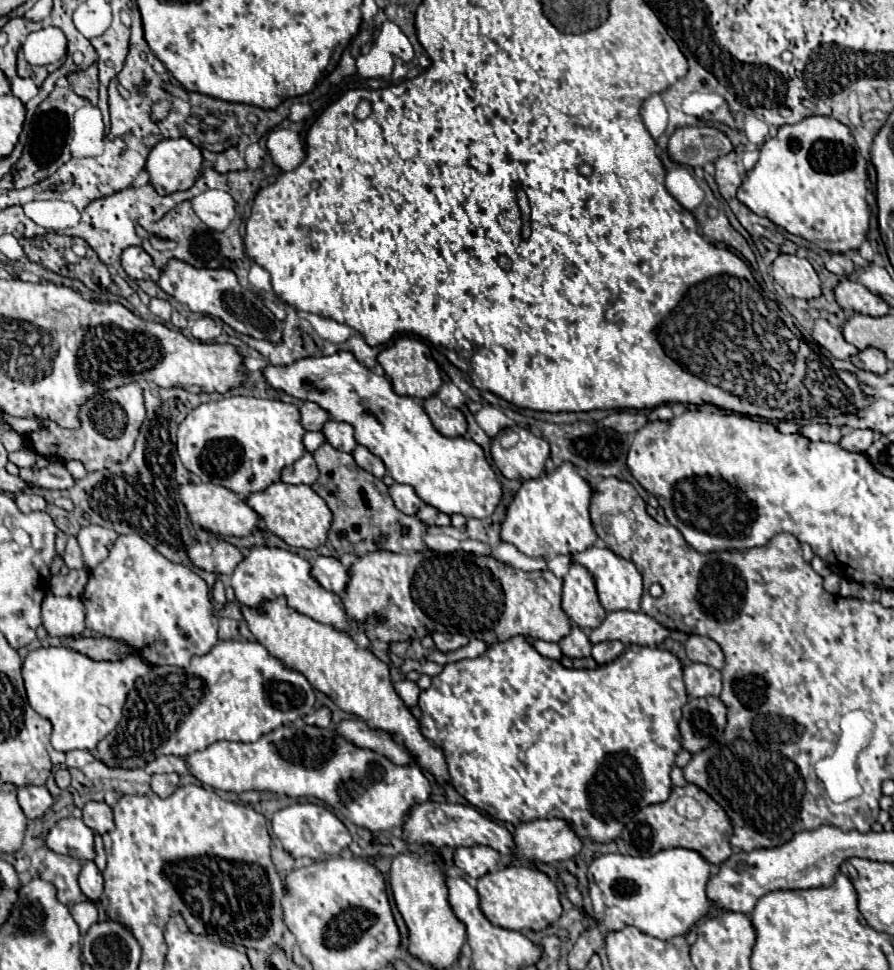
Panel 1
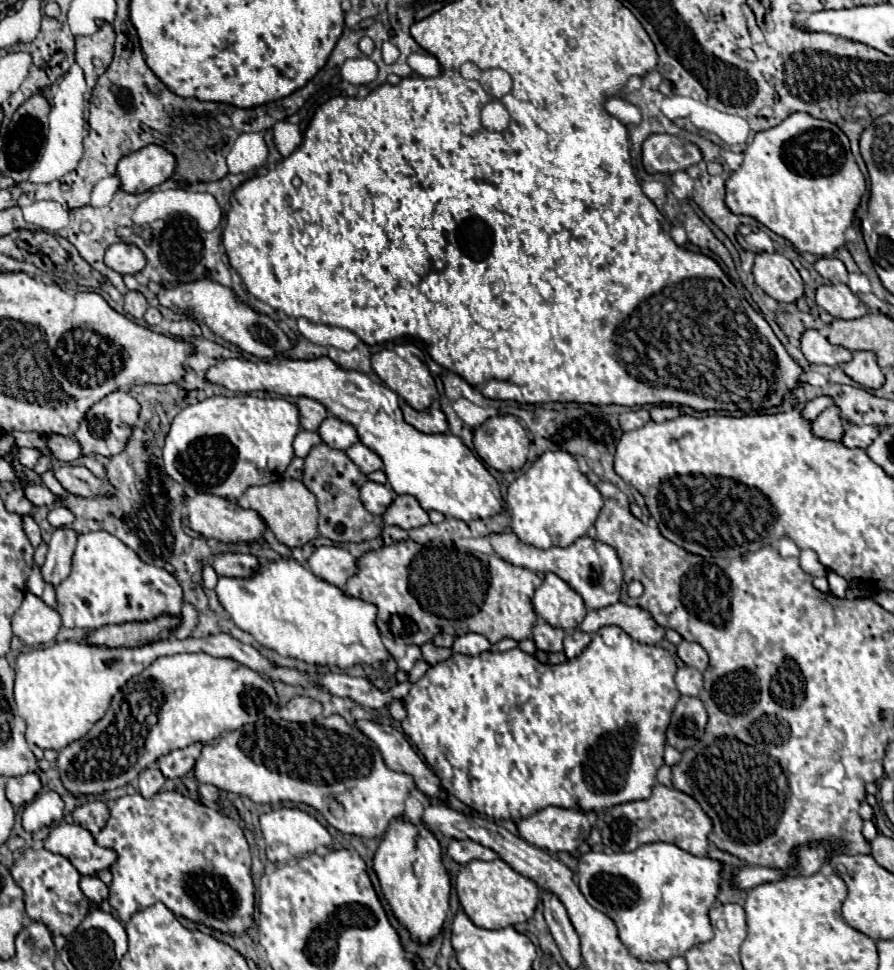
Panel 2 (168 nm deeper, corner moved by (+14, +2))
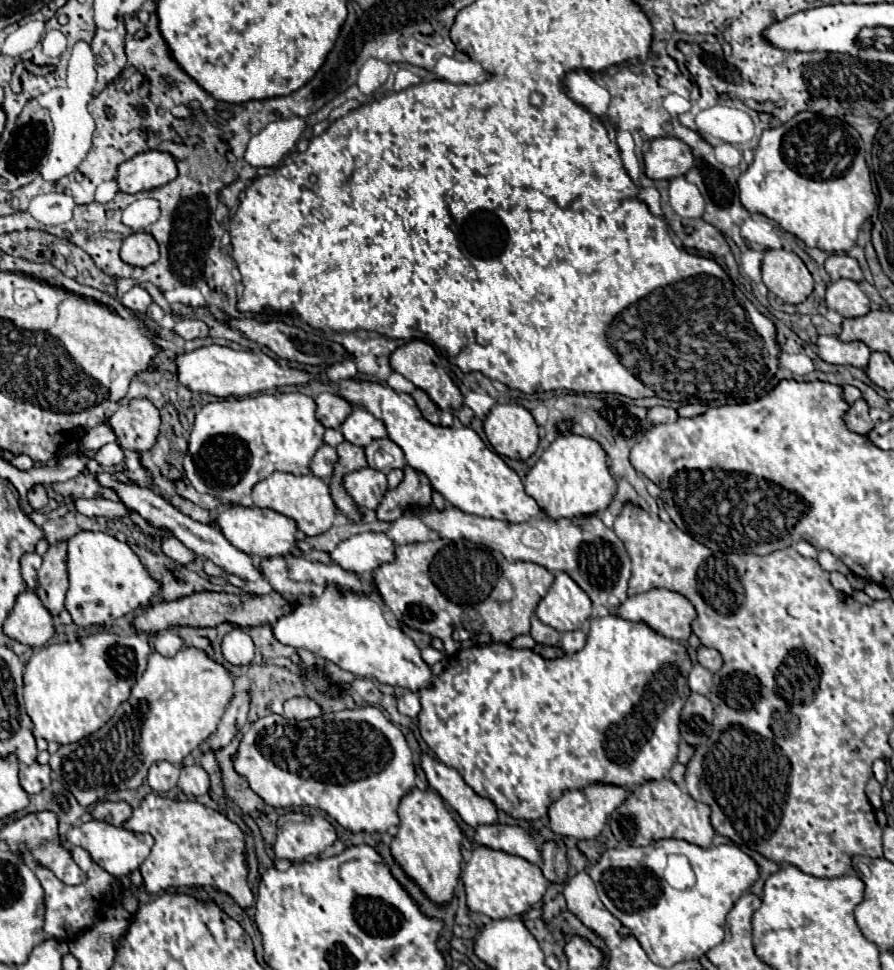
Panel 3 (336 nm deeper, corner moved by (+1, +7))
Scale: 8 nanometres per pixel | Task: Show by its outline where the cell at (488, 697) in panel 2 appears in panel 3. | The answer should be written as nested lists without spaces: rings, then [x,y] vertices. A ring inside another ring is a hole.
[[[607,614],[601,618],[591,618],[591,636],[587,636],[587,644],[583,650],[561,656],[555,660],[543,660],[533,650],[515,650],[507,644],[491,642],[491,644],[477,644],[471,648],[461,648],[455,656],[449,658],[449,666],[435,676],[433,688],[421,690],[419,696],[423,696],[421,712],[419,712],[419,732],[421,738],[427,742],[427,746],[437,754],[437,758],[445,764],[455,768],[463,780],[481,796],[487,796],[495,802],[495,806],[509,816],[517,820],[539,820],[547,816],[549,806],[561,798],[565,790],[573,788],[585,788],[593,782],[605,782],[605,784],[617,784],[617,786],[639,786],[647,780],[661,780],[667,776],[669,768],[677,760],[677,746],[681,742],[679,736],[679,714],[681,708],[689,696],[687,686],[687,674],[691,668],[689,654],[685,646],[677,640],[665,638],[653,628],[649,628],[645,622],[631,622],[623,620],[615,614]]]

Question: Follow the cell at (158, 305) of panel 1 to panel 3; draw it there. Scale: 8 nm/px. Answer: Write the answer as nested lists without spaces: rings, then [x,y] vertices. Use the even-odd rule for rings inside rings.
[[[133,286],[133,288],[121,298],[121,304],[123,304],[125,308],[129,308],[131,312],[135,312],[135,314],[145,314],[145,310],[149,308],[151,302],[153,302],[151,296],[149,296],[147,290],[143,290],[141,286]]]

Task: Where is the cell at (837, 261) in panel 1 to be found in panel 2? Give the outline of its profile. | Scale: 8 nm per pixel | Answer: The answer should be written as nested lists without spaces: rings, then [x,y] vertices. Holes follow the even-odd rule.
[[[821,257],[814,264],[815,270],[831,283],[848,282],[848,271],[845,265],[835,257]]]

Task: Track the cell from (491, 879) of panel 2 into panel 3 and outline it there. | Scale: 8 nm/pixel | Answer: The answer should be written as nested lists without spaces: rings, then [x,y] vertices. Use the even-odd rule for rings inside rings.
[[[487,846],[473,848],[473,854],[465,864],[461,880],[465,884],[469,910],[485,914],[491,920],[503,920],[525,914],[529,908],[541,904],[543,894],[549,888],[549,880],[545,880],[537,864],[531,864],[519,856],[511,856],[507,852],[493,850]]]

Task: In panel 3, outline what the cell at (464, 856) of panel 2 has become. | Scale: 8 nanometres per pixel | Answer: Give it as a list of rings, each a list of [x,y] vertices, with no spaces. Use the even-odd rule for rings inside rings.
[[[509,824],[477,826],[475,842],[481,846],[503,850],[503,852],[513,854],[513,856],[521,856],[533,864],[543,862],[541,850],[537,848],[533,834],[521,826],[509,826]]]

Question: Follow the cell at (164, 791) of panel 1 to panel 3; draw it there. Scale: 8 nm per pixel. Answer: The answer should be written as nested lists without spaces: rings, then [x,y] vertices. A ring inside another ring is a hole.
[[[155,762],[149,768],[147,782],[159,794],[175,788],[177,786],[177,780],[179,780],[179,766],[171,764],[171,762]]]

